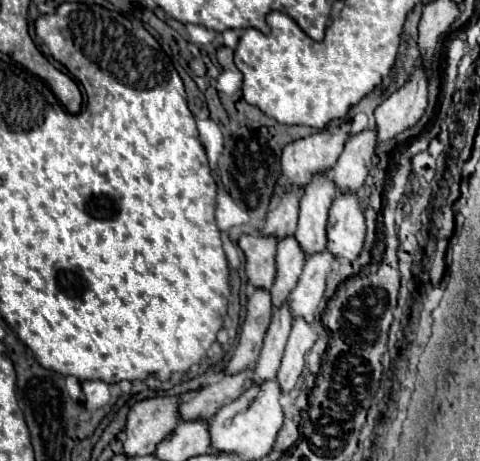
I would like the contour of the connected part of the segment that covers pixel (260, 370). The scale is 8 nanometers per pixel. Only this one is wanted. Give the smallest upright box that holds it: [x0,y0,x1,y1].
[255,301,293,383]

